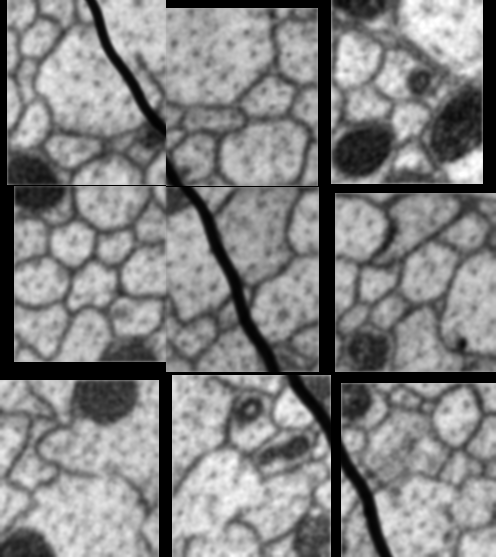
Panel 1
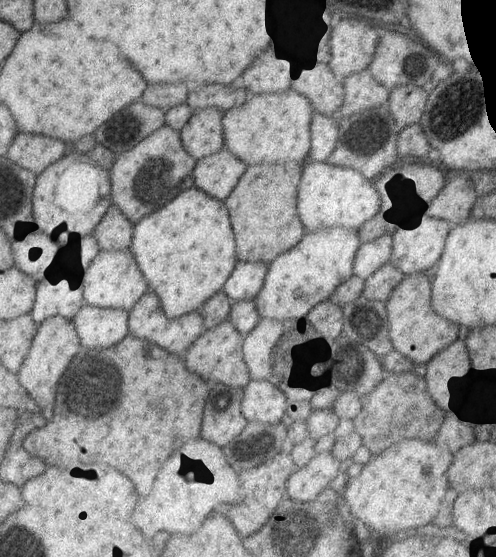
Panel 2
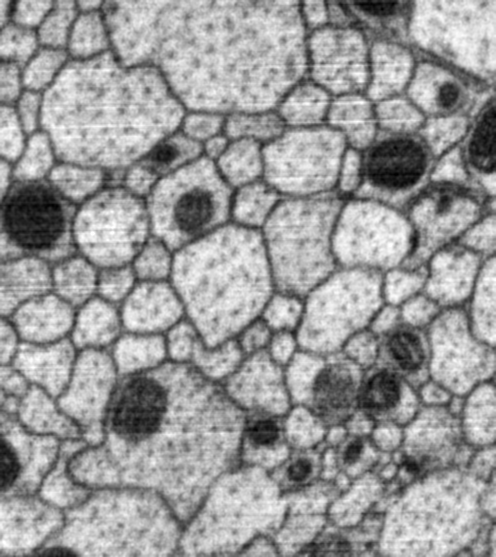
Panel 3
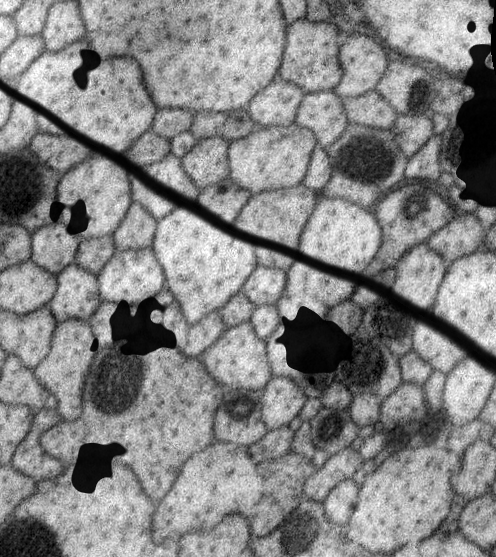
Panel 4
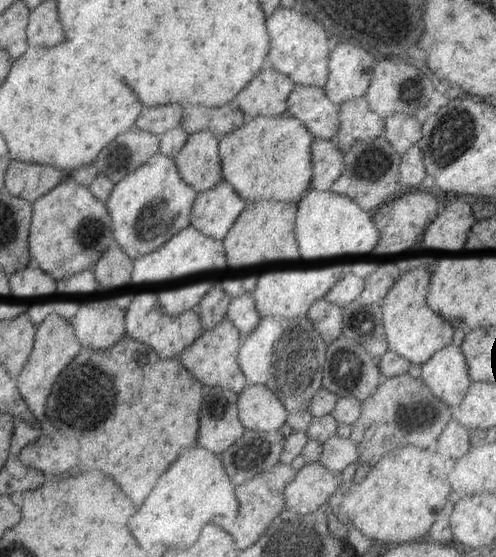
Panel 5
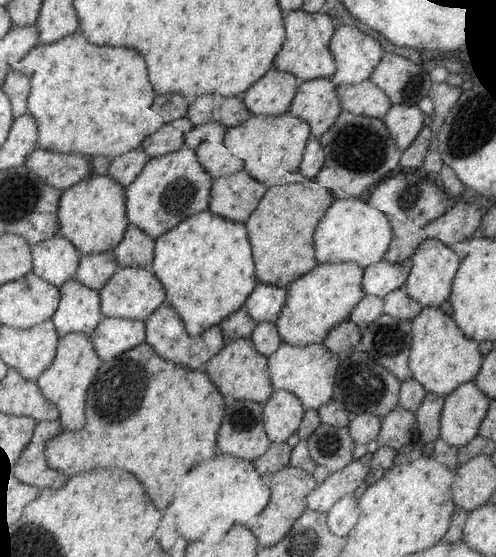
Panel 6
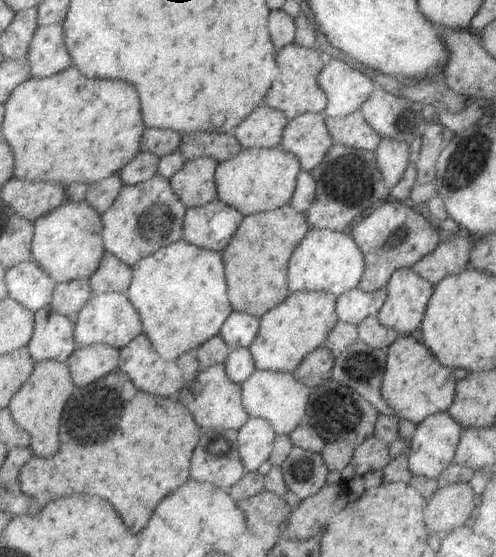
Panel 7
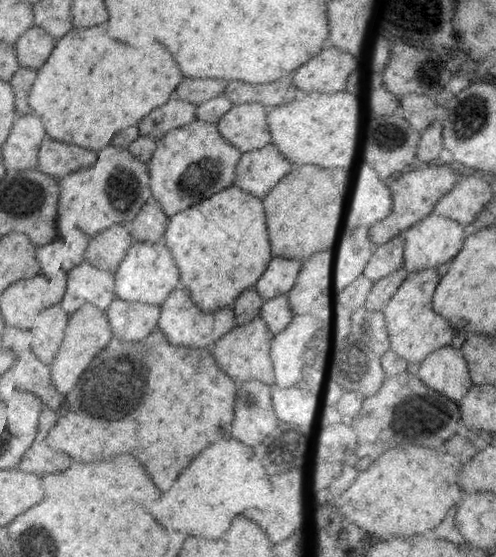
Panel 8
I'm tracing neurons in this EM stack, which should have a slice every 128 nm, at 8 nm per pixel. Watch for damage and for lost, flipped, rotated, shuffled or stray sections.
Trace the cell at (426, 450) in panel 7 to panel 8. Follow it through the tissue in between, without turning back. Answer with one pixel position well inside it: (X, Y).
(444, 371)

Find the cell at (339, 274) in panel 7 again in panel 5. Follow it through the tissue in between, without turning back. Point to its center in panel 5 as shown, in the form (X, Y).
(327, 229)

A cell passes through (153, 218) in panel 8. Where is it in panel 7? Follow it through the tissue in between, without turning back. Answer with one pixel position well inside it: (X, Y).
(112, 277)

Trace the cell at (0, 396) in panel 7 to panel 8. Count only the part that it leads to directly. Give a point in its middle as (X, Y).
(43, 331)

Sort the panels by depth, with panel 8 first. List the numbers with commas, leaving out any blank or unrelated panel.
8, 5, 2, 1, 3, 4, 6, 7

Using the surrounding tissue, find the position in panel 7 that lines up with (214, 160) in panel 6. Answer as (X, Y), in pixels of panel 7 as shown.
(191, 186)

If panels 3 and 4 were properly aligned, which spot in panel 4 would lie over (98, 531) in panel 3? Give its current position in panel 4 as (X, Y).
(68, 504)

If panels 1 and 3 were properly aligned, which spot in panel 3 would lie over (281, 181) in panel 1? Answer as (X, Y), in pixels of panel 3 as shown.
(327, 184)

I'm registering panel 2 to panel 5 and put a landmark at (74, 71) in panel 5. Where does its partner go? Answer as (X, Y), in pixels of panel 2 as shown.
(80, 44)

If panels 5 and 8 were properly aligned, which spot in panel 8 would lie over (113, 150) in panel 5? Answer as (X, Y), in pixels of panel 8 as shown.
(152, 117)

